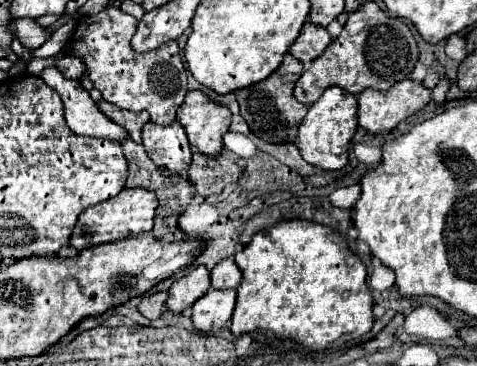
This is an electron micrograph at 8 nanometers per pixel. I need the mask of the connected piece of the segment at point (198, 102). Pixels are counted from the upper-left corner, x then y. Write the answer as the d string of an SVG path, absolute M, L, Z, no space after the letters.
M187 92L185 102L177 110L177 120L185 128L195 150L215 156L223 148L223 134L229 130L231 114L227 106L213 102L205 92Z

